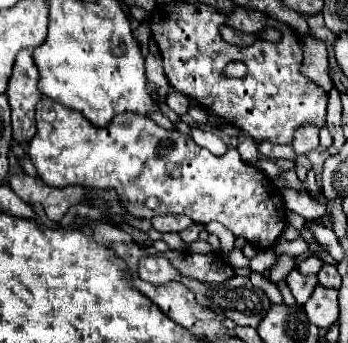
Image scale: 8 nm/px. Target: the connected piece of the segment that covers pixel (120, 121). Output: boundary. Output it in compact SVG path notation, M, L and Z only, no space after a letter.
M52 99L38 103L36 121L38 131L28 153L38 175L50 187L114 187L138 219L172 213L186 215L200 225L218 221L256 249L270 249L286 229L286 211L278 187L258 167L242 161L234 145L228 145L224 155L214 155L196 145L190 135L164 129L132 111L118 115L110 127L94 127L78 111L70 111Z

